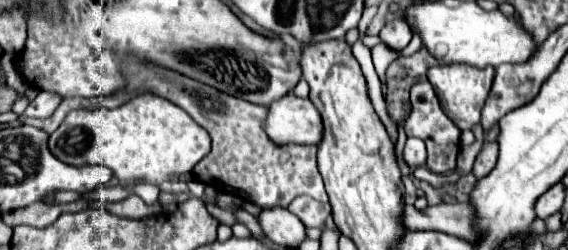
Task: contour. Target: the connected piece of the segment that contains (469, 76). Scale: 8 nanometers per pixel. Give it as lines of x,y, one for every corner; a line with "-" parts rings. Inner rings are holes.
438,64
428,70
428,82
434,86
434,92
444,108
444,112
454,120
460,130
470,130
480,122
480,112
486,102
486,96
492,88
494,68
470,68
466,64

